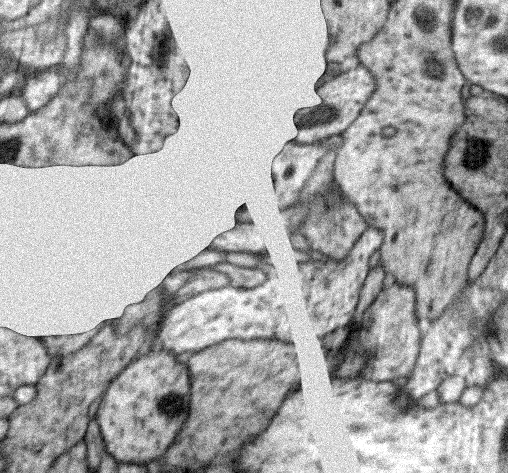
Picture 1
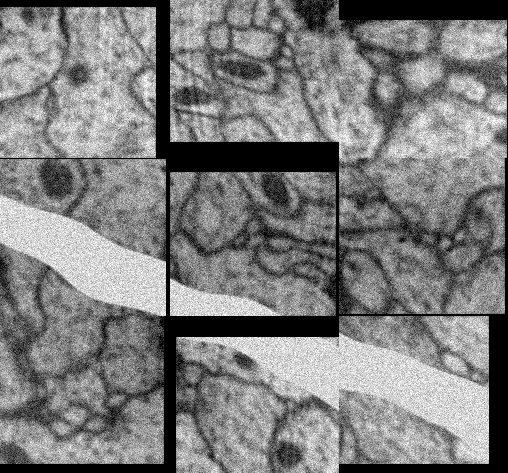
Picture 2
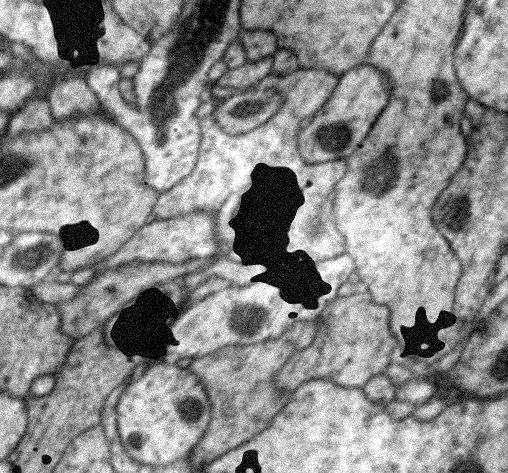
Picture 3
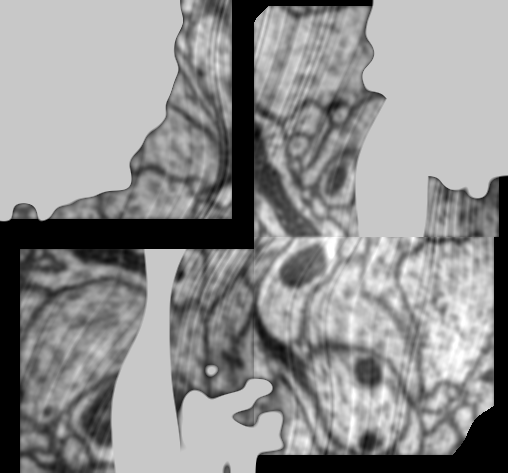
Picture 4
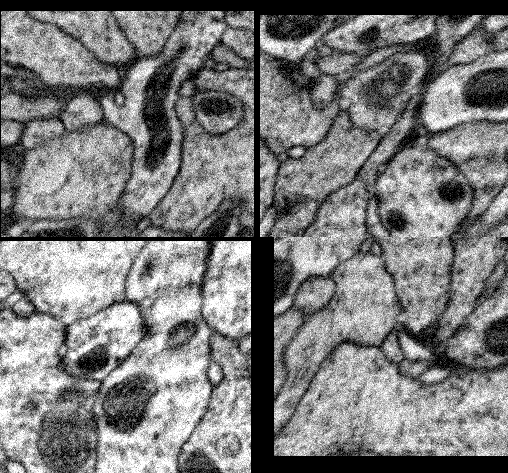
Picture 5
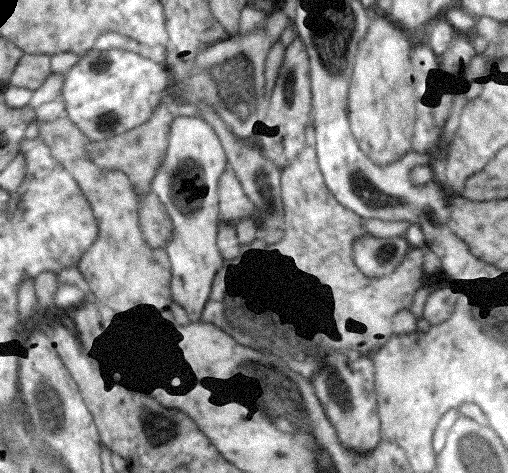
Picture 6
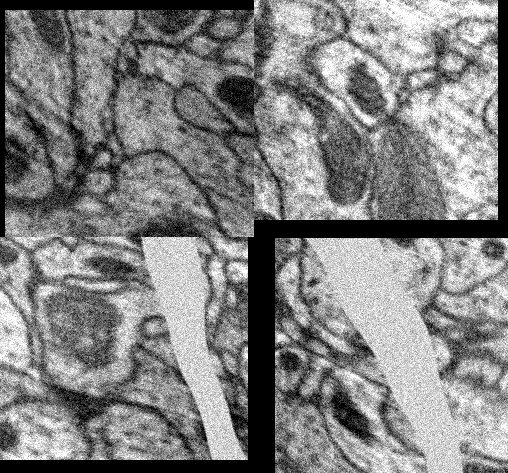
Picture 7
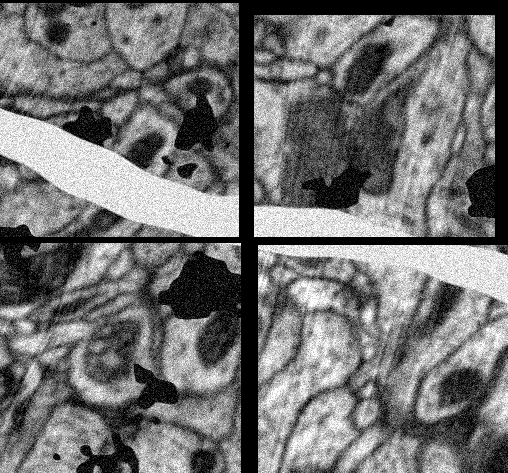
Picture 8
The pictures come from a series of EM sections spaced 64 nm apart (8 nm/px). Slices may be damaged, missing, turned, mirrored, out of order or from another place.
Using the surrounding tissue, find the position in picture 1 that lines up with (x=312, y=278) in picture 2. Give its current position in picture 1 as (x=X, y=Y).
(x=200, y=290)

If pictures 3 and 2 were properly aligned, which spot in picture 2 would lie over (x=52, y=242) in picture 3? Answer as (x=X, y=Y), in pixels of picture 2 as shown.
(x=474, y=198)

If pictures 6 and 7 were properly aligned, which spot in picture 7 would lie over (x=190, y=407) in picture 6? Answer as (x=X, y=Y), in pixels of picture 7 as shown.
(x=293, y=212)

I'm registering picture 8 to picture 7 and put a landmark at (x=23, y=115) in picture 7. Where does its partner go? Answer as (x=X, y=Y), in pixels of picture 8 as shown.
(x=466, y=350)

